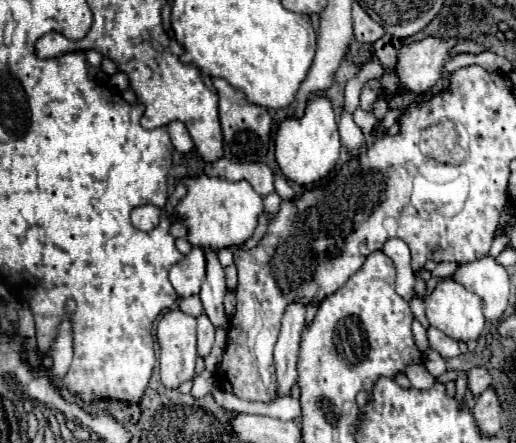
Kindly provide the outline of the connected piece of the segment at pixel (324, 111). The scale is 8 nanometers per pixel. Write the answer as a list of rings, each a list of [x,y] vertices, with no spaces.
[[[314,98],[302,118],[286,118],[276,132],[276,160],[282,174],[300,184],[312,184],[330,174],[340,156],[340,138],[332,104],[326,98]]]

